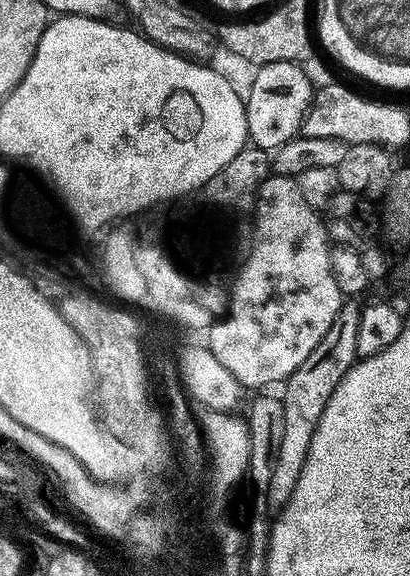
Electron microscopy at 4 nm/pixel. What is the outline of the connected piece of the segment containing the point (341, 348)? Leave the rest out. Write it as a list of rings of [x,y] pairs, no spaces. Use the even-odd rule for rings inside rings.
[[[342,309],[336,323],[320,347],[312,352],[290,379],[287,379],[286,392],[282,394],[285,408],[285,428],[281,444],[277,447],[274,460],[274,474],[266,491],[266,497],[274,512],[284,510],[299,484],[300,474],[311,450],[312,438],[316,434],[320,420],[327,410],[328,402],[335,395],[336,388],[344,380],[352,367],[357,365],[359,350],[359,330],[354,326],[354,318],[349,309]]]

